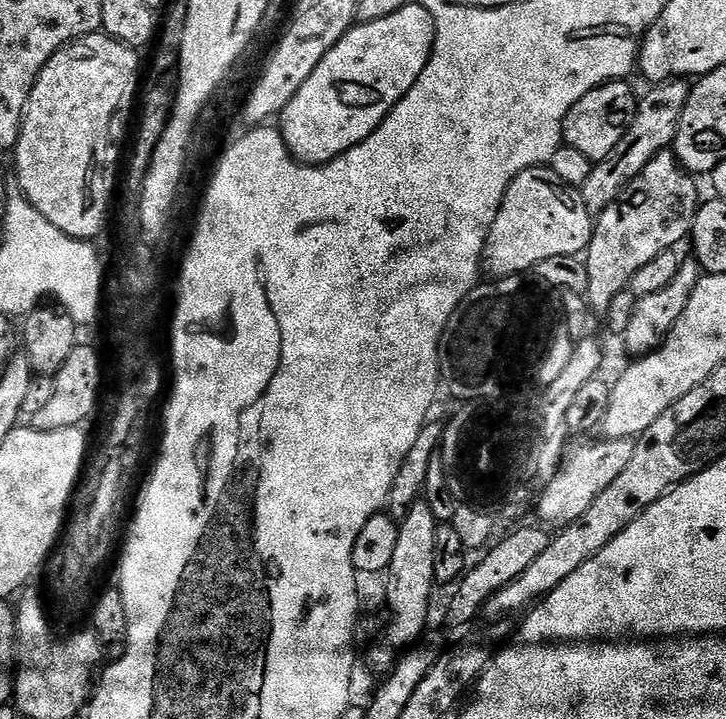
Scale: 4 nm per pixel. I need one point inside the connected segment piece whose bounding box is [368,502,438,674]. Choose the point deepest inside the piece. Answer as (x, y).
(410, 575)

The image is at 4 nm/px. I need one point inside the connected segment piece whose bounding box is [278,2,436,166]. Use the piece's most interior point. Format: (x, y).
(359, 81)

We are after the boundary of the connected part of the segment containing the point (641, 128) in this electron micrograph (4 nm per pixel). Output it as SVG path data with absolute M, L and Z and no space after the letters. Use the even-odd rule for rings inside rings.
M677 78L657 83L649 87L645 96L639 97L636 105L636 117L634 122L622 134L622 142L610 150L606 158L595 161L592 165L592 173L586 179L584 185L578 188L582 202L586 202L586 210L593 218L600 215L622 194L622 190L646 166L650 166L650 158L654 158L660 152L667 152L675 145L678 122L682 118L682 110L686 110L686 102L690 91L690 84L687 79Z

